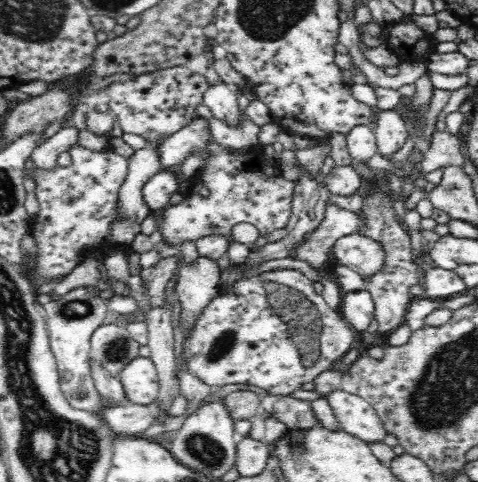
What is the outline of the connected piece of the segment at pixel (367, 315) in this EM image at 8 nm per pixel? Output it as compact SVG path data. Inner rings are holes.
M367 290L351 292L341 301L341 315L355 331L365 331L374 318L373 299Z

